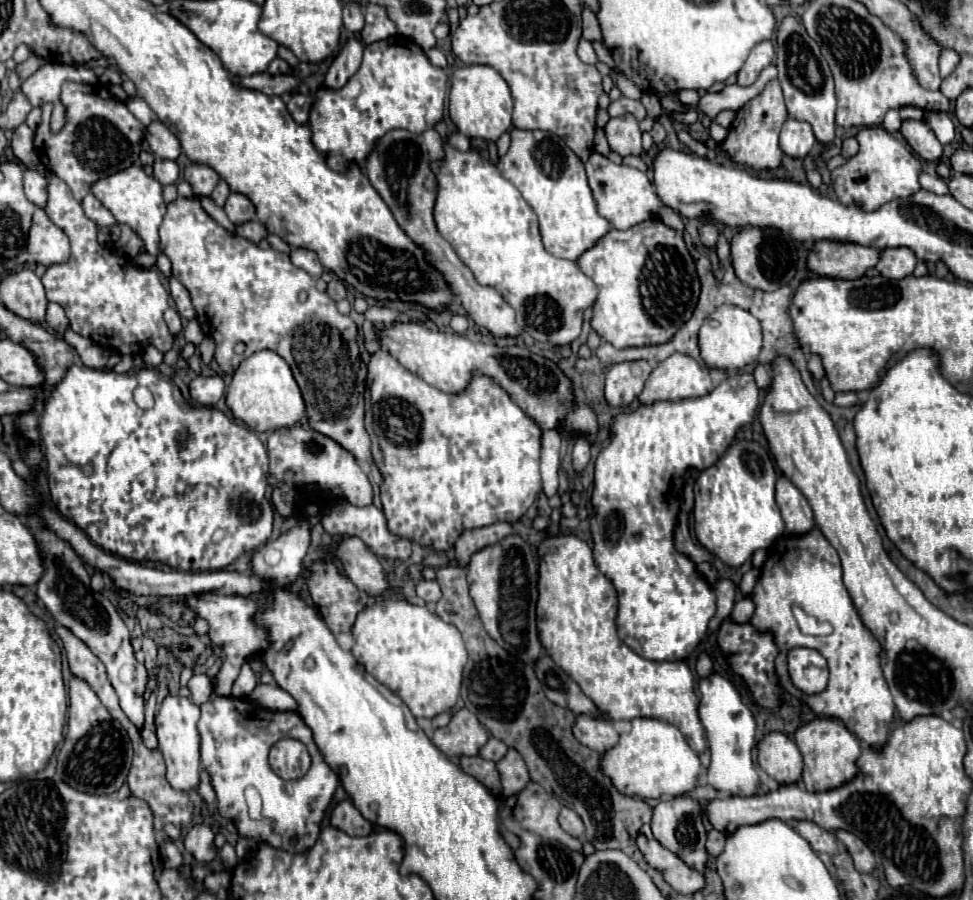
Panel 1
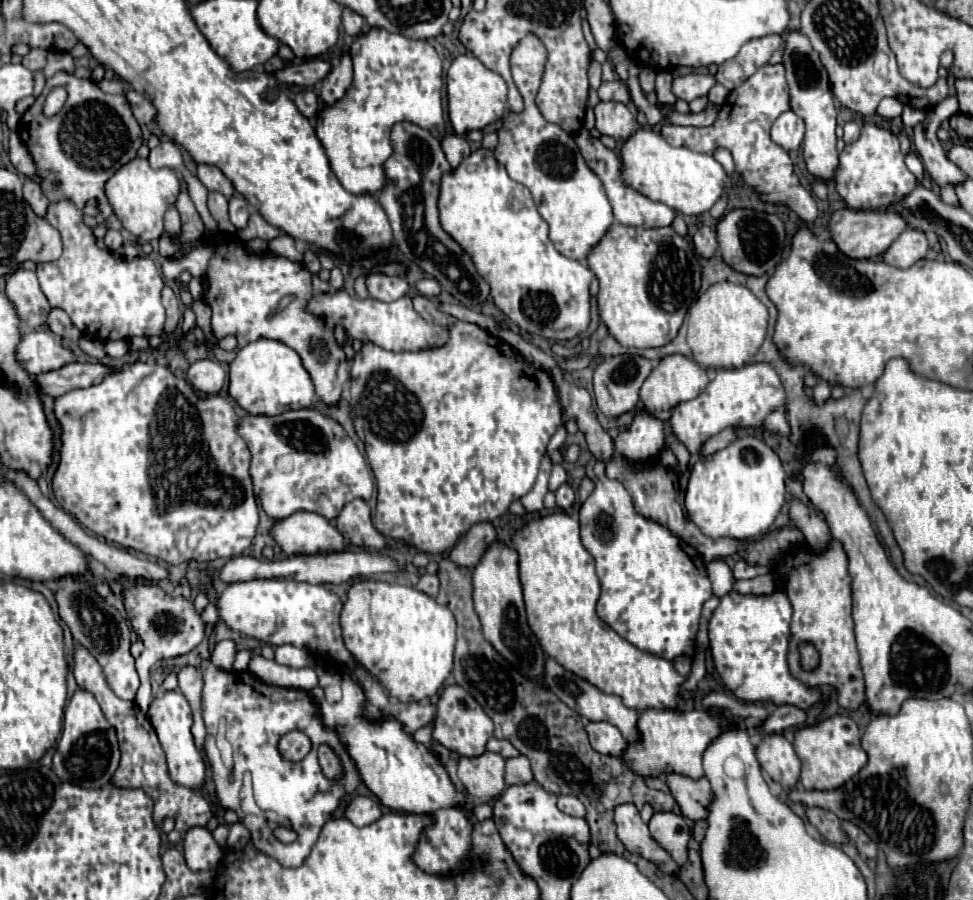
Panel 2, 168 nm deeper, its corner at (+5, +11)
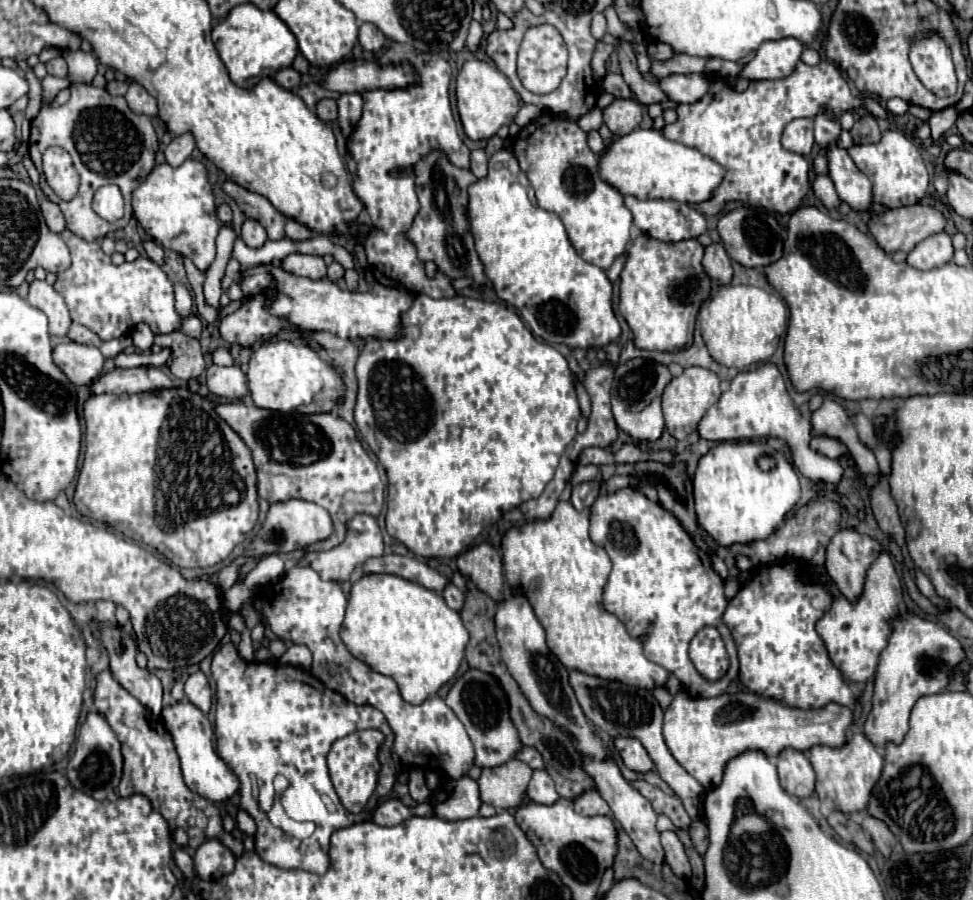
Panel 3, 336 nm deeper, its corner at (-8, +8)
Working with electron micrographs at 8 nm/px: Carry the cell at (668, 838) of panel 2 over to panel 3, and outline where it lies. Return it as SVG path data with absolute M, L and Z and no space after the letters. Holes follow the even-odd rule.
M664 831L662 833L662 847L666 851L666 863L672 867L672 871L678 875L678 877L684 877L688 879L690 877L690 861L688 861L688 855L684 851L684 845L678 837L676 831Z

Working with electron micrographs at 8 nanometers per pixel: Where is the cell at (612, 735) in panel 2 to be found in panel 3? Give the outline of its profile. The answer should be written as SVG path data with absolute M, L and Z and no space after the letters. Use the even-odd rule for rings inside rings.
M614 737L614 751L622 757L624 765L630 767L632 771L646 773L654 767L644 745L634 737Z

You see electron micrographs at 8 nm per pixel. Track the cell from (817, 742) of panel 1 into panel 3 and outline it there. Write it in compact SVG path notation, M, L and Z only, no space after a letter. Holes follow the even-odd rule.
M854 733L842 747L814 745L808 751L808 759L816 771L816 795L820 799L830 797L846 813L866 809L866 799L882 773L884 759L864 733Z

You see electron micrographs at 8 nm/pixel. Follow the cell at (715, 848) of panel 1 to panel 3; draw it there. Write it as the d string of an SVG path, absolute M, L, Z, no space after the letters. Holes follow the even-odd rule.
M694 821L694 823L690 825L688 833L690 833L690 837L692 837L692 843L694 843L696 851L698 851L700 855L704 855L706 849L708 849L708 827L706 827L706 823L704 823L704 821Z

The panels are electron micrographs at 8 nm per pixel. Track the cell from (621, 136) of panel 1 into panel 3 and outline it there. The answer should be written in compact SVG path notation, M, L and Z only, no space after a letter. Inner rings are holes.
M616 99L604 109L604 123L616 137L632 133L642 121L642 107L632 99Z

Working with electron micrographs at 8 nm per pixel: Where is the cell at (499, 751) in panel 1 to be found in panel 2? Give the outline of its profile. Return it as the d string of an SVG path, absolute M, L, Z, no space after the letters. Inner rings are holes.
M491 738L491 740L487 742L487 750L489 750L489 752L497 752L497 754L501 754L503 758L519 756L519 750L517 750L509 740L497 740L497 738Z

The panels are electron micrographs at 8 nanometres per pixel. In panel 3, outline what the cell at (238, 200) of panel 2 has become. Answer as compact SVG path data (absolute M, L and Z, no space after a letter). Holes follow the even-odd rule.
M246 219L242 225L240 237L248 247L262 247L266 243L266 229L256 219Z

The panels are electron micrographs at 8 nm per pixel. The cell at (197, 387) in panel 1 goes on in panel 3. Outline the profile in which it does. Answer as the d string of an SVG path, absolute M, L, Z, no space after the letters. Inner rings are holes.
M210 365L206 369L206 385L212 395L224 401L236 401L248 393L246 377L240 367L220 367Z

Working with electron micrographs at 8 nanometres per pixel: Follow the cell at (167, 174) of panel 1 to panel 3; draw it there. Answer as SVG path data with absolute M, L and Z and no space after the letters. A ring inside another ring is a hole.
M184 133L180 137L174 137L172 143L164 149L164 155L166 155L166 161L168 165L172 167L180 167L194 151L194 137L190 133Z

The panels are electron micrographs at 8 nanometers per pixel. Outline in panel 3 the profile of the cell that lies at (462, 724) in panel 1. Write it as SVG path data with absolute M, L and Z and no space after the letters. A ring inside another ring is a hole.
M466 671L450 689L446 697L446 705L456 713L456 717L464 723L466 733L474 745L476 759L474 765L478 767L498 767L506 763L506 759L514 757L514 751L518 751L520 739L518 733L510 721L508 707L506 707L506 697L490 679L490 675L482 671Z

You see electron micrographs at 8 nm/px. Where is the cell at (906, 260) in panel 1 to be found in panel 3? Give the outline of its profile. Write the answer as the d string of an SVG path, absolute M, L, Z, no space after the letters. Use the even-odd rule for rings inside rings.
M934 233L918 243L910 253L906 263L916 269L932 269L952 261L952 239L948 233Z

